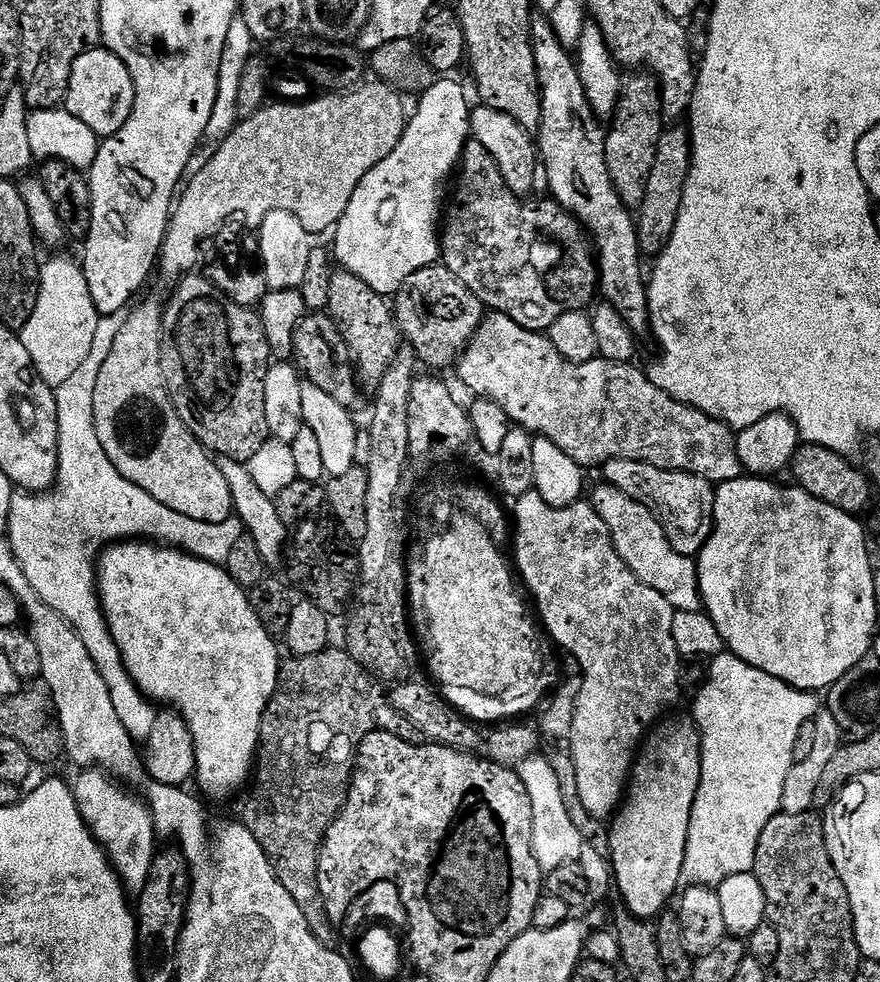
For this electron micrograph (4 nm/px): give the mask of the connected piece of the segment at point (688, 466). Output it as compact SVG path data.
M489 311L485 315L483 322L478 326L478 330L472 335L472 341L465 348L458 361L458 373L462 380L476 392L477 397L487 398L497 403L506 412L513 425L524 428L533 437L554 442L554 446L558 446L558 450L570 454L570 458L574 458L574 462L578 462L585 469L591 470L595 464L603 466L609 460L633 460L662 470L694 474L698 478L710 481L713 486L725 484L745 475L746 471L742 462L739 461L738 450L736 449L737 433L733 429L729 428L727 424L723 424L721 420L715 420L706 414L702 414L702 410L692 408L689 404L683 404L674 398L670 398L670 394L666 394L666 390L658 390L658 386L654 386L654 382L650 382L648 372L645 369L642 370L636 367L635 363L610 362L603 358L597 358L585 364L575 364L566 358L562 358L558 354L558 350L554 350L554 346L548 341L547 335L526 330L522 326L518 326L518 322L514 322L506 314L493 311Z

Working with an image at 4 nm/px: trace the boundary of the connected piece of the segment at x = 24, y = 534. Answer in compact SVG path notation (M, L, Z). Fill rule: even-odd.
M123 308L114 314L101 316L98 330L94 334L94 343L86 353L86 359L74 369L74 374L55 388L56 417L58 418L58 470L56 483L47 492L17 491L10 502L10 518L6 535L12 545L12 552L18 558L22 570L29 580L30 586L82 638L86 650L90 650L90 658L94 658L94 666L98 666L98 674L106 678L106 690L110 690L110 699L114 701L114 710L118 710L118 718L128 725L129 729L147 730L154 726L158 708L149 700L140 687L130 678L126 666L120 657L114 638L108 629L104 610L100 606L98 591L98 557L105 548L117 543L127 542L133 538L147 538L152 542L167 542L171 547L181 549L199 560L209 560L212 564L227 565L230 558L230 546L238 542L244 535L244 524L239 516L233 514L226 522L198 522L198 518L186 518L186 514L178 514L178 510L170 510L170 506L162 506L158 498L150 498L146 490L134 486L106 458L106 450L102 450L102 442L98 442L98 430L94 426L94 389L98 386L98 374L102 370L102 362L110 358L110 349L118 339L118 330L126 326L129 309Z

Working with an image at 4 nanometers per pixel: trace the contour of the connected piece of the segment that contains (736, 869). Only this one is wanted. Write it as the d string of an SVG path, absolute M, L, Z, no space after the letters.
M731 654L715 657L707 670L708 678L694 697L696 705L690 709L696 729L700 731L702 774L690 818L683 879L689 885L718 886L726 878L734 878L734 874L752 872L758 838L762 838L766 822L781 813L782 789L786 786L786 774L790 774L794 763L798 730L802 730L806 722L816 719L822 700L817 693L791 688L786 682Z

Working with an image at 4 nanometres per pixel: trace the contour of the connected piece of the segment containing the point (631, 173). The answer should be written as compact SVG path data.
M636 70L623 81L616 110L610 117L604 138L606 166L614 182L616 192L624 207L639 209L642 198L646 198L646 178L654 167L654 154L666 127L665 117L660 106L660 83L647 70Z

